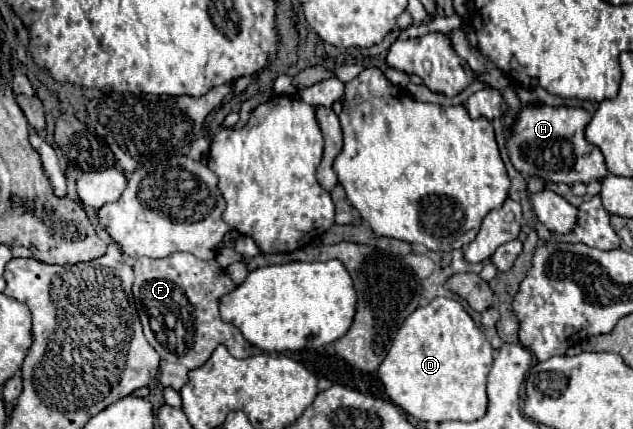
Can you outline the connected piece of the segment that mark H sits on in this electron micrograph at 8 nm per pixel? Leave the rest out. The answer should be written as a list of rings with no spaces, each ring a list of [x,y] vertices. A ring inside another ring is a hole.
[[[524,107],[506,139],[514,169],[522,175],[540,175],[548,181],[566,185],[576,181],[586,185],[600,181],[608,171],[600,149],[584,139],[584,129],[590,119],[592,115],[588,111],[574,107]]]

